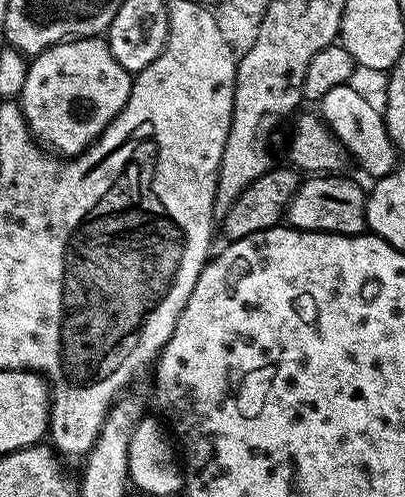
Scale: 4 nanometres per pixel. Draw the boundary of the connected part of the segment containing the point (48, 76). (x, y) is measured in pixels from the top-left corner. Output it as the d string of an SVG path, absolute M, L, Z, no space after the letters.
M101 37L91 39L68 39L65 43L48 47L43 53L32 56L31 62L28 64L28 69L29 72L23 81L23 89L19 96L21 112L25 115L29 132L32 133L33 138L36 139L42 147L61 157L72 157L86 151L86 149L105 132L107 125L123 109L123 105L127 105L127 97L133 88L134 76L127 69L123 69L123 65L119 65L119 61L115 61L115 57L111 57L111 49L109 48L108 42Z

